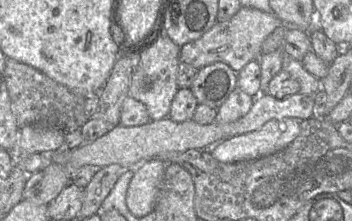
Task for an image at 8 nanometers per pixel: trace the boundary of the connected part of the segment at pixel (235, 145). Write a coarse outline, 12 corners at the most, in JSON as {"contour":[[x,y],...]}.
{"contour":[[272,119],[210,148],[228,164],[275,154],[297,138],[301,121]]}

